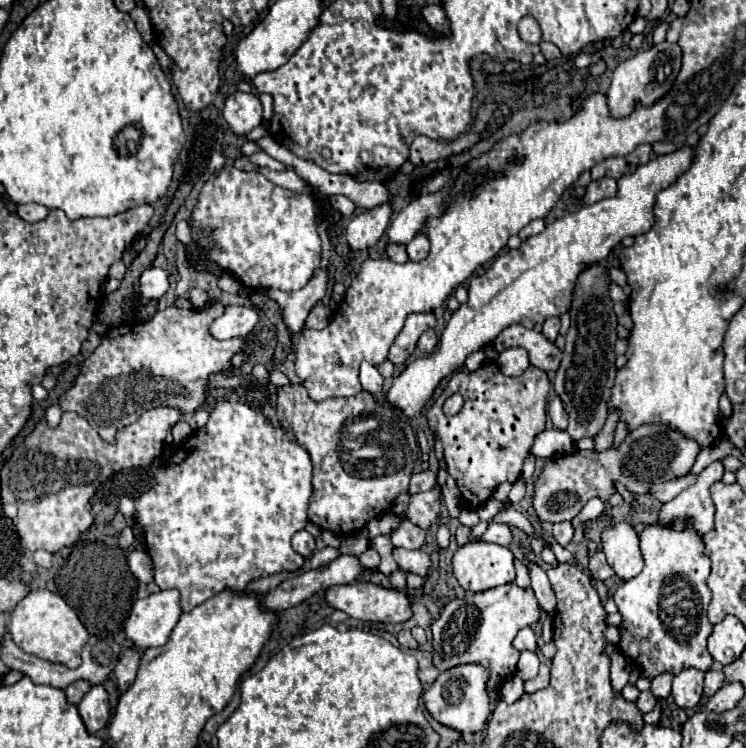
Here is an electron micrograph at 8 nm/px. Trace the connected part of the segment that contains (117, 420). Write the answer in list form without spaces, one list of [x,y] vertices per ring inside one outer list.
[[[213,304],[209,308],[201,310],[187,310],[187,308],[165,308],[157,312],[149,322],[111,328],[107,334],[115,334],[115,338],[103,338],[97,350],[81,364],[81,372],[75,380],[75,384],[59,398],[61,410],[75,410],[83,414],[89,424],[99,432],[101,440],[115,444],[117,430],[133,424],[139,420],[141,412],[147,408],[157,406],[171,406],[177,408],[181,414],[195,412],[201,408],[207,400],[207,392],[211,390],[209,376],[213,372],[225,372],[229,376],[233,368],[231,358],[245,350],[247,342],[245,338],[229,338],[229,340],[217,340],[211,336],[209,328],[213,320],[217,320],[225,312],[223,304]]]

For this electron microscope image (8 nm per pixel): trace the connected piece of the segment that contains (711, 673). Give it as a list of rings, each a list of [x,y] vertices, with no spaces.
[[[707,670],[705,672],[705,696],[713,696],[725,684],[725,676],[721,670]]]

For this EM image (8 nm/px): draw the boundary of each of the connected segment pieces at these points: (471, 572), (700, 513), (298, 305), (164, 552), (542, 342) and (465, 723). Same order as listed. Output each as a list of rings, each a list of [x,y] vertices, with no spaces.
[[[471,540],[453,556],[453,574],[465,592],[477,594],[515,580],[509,548]]]
[[[723,460],[709,464],[697,478],[697,482],[683,490],[671,502],[665,502],[659,510],[661,524],[673,524],[677,530],[683,528],[685,518],[693,518],[693,526],[699,534],[713,530],[715,508],[711,500],[710,487],[713,482],[721,480],[724,474]]]
[[[317,268],[309,280],[309,284],[297,292],[283,292],[283,290],[261,290],[265,296],[273,298],[283,308],[283,320],[293,334],[299,334],[309,310],[327,296],[327,268]]]
[[[223,400],[223,402],[219,402],[211,412],[209,422],[201,430],[191,434],[191,438],[183,444],[183,448],[179,448],[175,452],[175,456],[169,460],[169,464],[161,472],[153,468],[153,474],[155,474],[153,488],[149,492],[141,494],[135,500],[135,508],[137,508],[135,520],[145,530],[145,544],[147,544],[147,552],[153,560],[157,586],[161,590],[177,588],[181,592],[183,612],[191,612],[195,606],[199,606],[205,600],[213,598],[223,588],[243,590],[243,588],[247,588],[249,582],[261,578],[261,576],[269,576],[269,574],[275,574],[275,572],[281,572],[281,570],[295,570],[295,568],[303,566],[303,562],[305,562],[303,556],[297,554],[291,548],[291,536],[295,532],[303,530],[305,524],[307,524],[307,506],[309,506],[309,496],[311,496],[311,472],[313,472],[313,464],[311,464],[311,458],[309,458],[307,450],[301,448],[289,432],[285,432],[283,428],[271,426],[263,414],[257,414],[243,400],[231,400],[231,402]]]
[[[513,324],[513,326],[505,328],[493,342],[493,346],[497,346],[497,348],[501,348],[501,346],[507,348],[507,346],[515,346],[515,344],[529,352],[529,360],[533,366],[537,366],[545,372],[559,368],[561,350],[553,342],[545,340],[545,336],[541,332]]]
[[[461,664],[457,668],[449,668],[449,672],[441,672],[435,684],[423,694],[425,706],[433,718],[449,728],[455,728],[459,732],[479,732],[491,714],[487,680],[489,672],[485,672],[481,664]]]

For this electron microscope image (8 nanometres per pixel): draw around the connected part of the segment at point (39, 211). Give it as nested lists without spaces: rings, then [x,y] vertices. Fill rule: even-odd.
[[[15,204],[15,212],[25,222],[39,222],[49,214],[49,210],[45,206],[41,206],[41,204]]]

